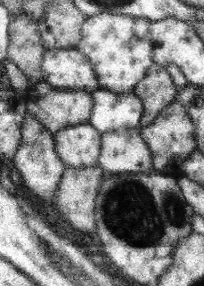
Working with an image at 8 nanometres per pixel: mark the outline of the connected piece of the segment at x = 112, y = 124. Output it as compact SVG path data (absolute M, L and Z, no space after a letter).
M100 89L92 93L92 100L89 124L99 134L140 127L143 104L133 93L117 94Z

